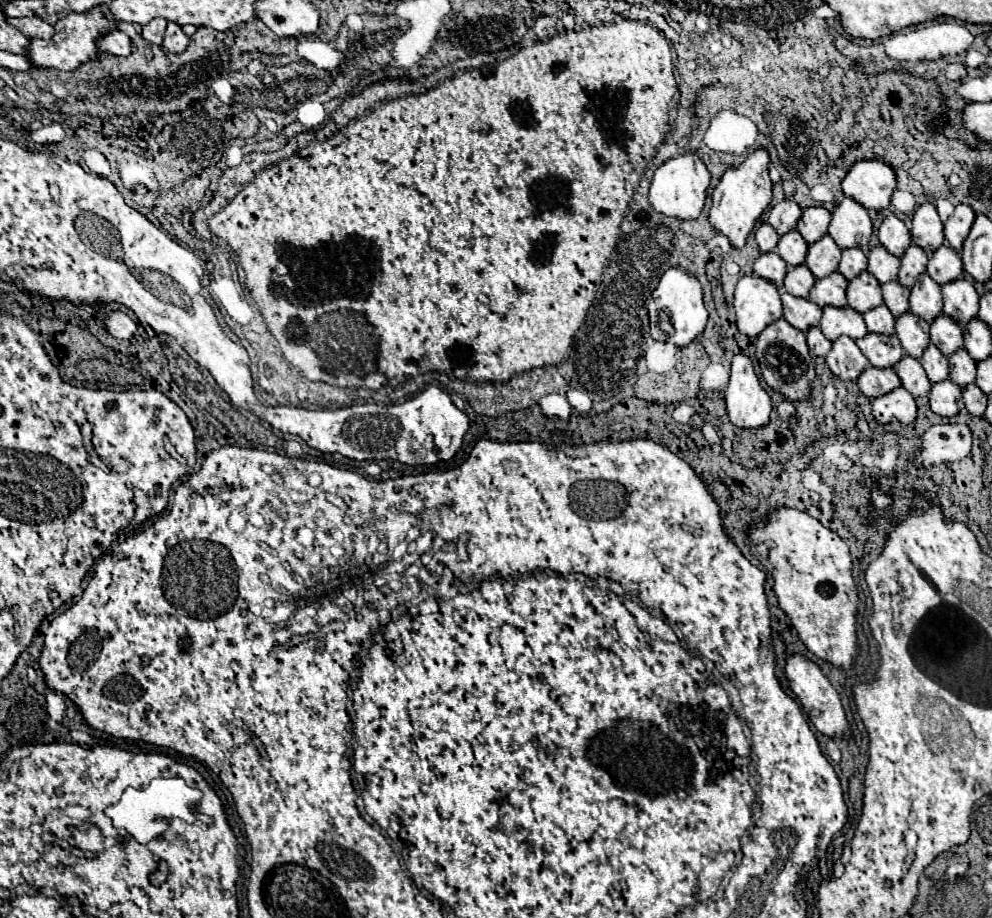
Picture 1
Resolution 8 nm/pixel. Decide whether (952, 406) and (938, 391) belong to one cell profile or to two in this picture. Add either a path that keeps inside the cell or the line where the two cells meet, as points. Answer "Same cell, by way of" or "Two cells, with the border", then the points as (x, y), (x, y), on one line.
Same cell, by way of (940, 403)

